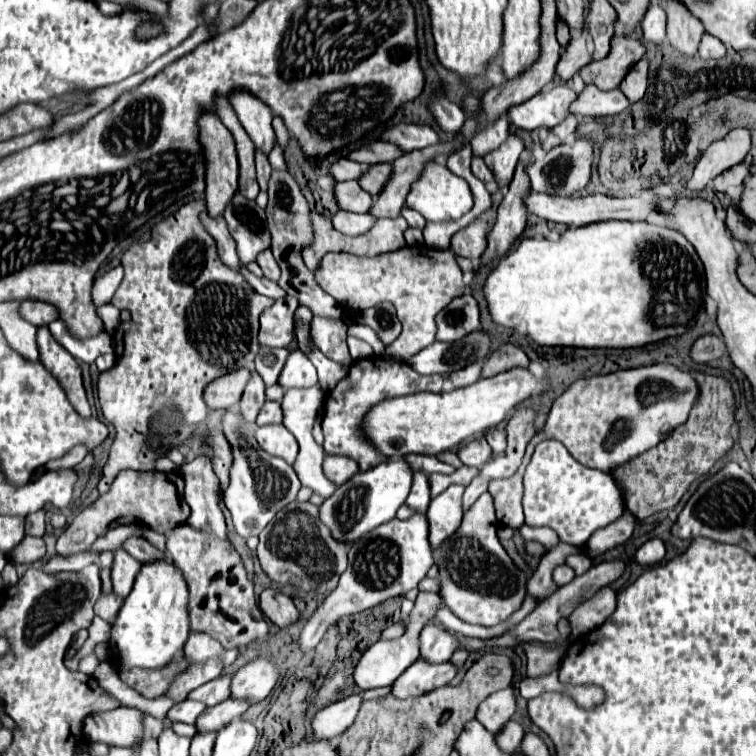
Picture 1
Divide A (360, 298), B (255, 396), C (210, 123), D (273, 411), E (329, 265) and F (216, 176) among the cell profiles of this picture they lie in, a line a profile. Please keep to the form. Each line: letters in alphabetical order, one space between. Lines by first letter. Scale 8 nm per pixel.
A E
B
C F
D

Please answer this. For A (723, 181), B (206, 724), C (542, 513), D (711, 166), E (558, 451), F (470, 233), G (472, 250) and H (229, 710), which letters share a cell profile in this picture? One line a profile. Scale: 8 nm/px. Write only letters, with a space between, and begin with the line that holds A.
A
B H
C E
D
F G

